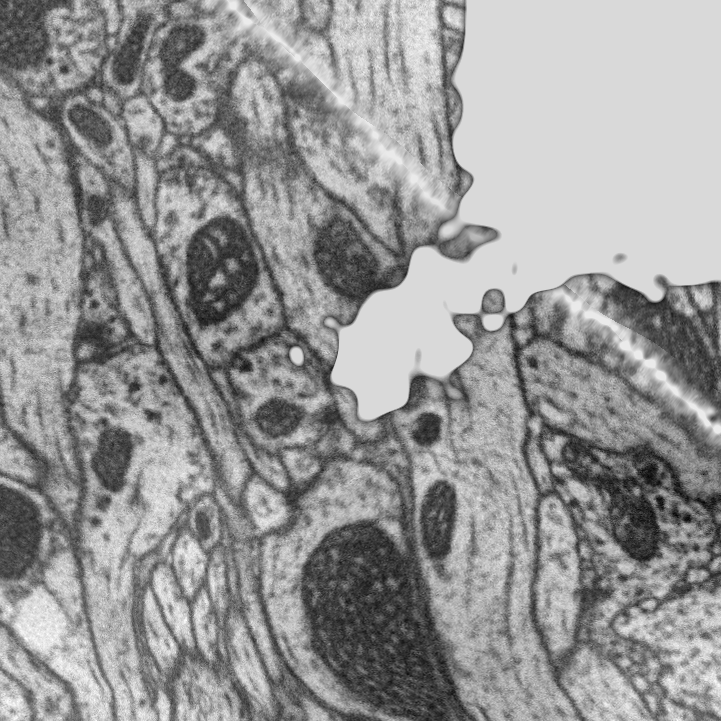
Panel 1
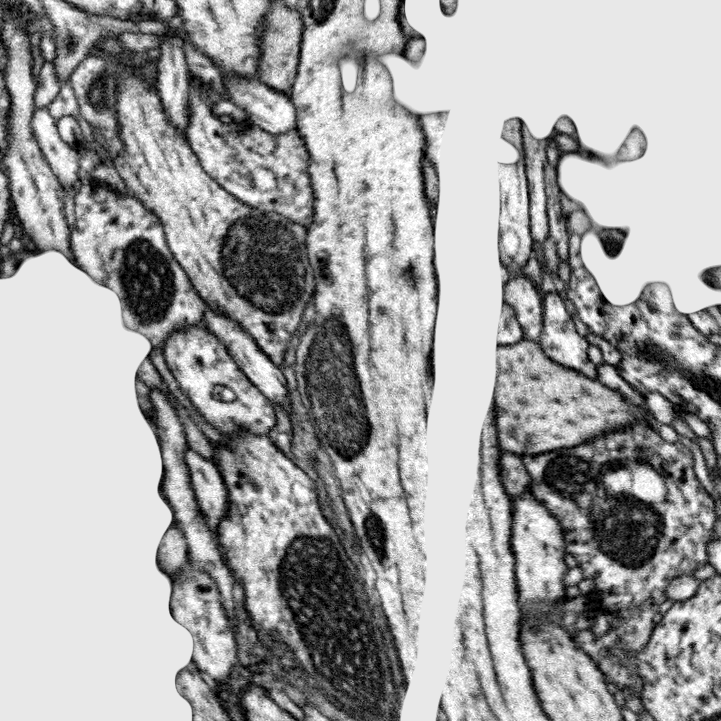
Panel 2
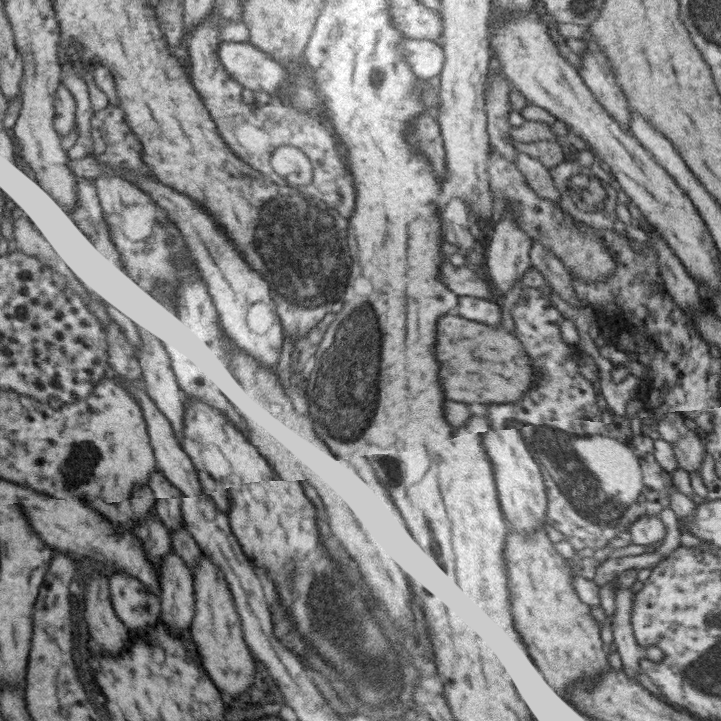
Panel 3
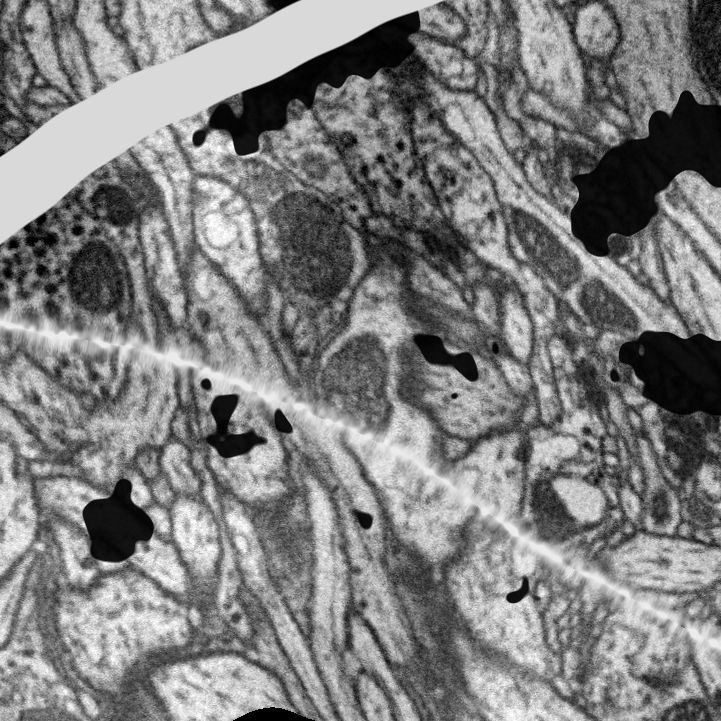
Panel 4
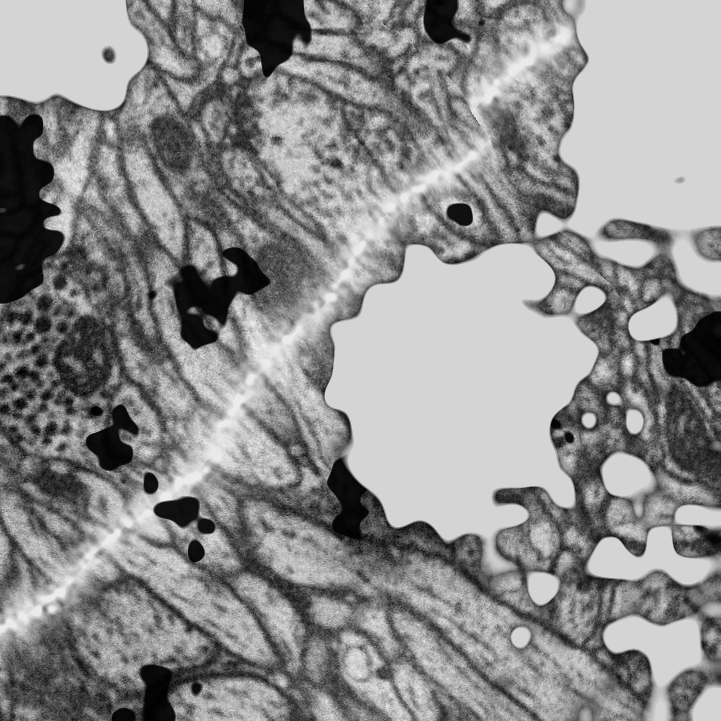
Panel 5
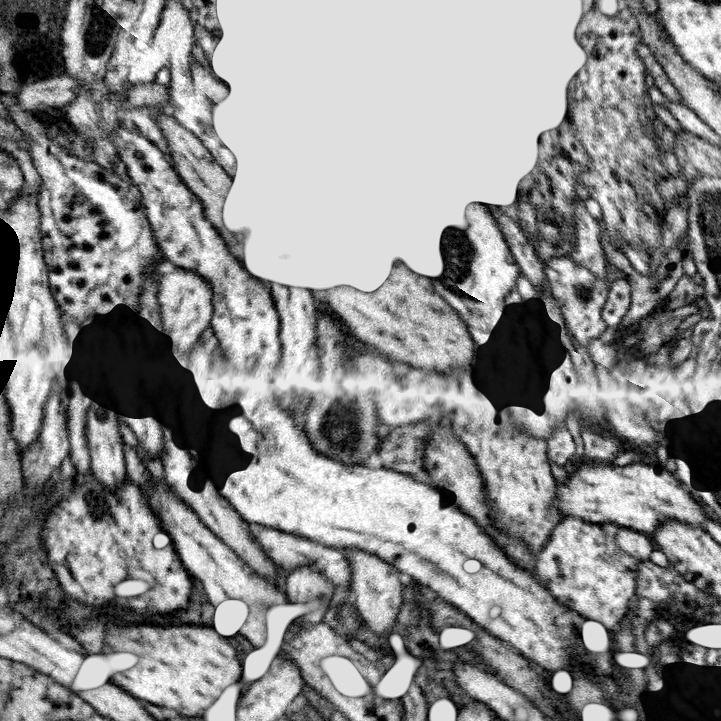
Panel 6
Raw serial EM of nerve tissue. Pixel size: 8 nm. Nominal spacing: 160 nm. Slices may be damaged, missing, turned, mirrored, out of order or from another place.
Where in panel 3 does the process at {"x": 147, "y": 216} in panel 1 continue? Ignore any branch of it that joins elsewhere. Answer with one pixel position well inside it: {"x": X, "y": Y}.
{"x": 64, "y": 109}

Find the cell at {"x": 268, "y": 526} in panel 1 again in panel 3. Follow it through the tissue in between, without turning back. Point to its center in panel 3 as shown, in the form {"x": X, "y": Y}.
{"x": 175, "y": 465}

